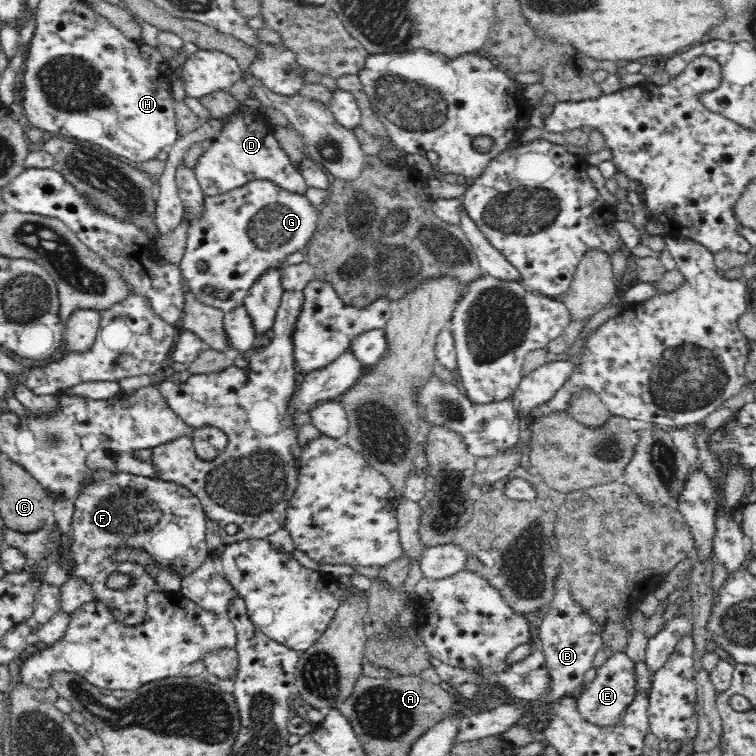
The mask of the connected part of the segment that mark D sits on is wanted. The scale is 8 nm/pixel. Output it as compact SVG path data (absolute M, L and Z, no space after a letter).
M242 118L231 121L226 121L220 128L220 134L211 141L208 150L204 150L204 154L198 158L194 166L193 171L205 196L224 194L250 181L260 179L272 181L288 192L304 195L308 187L305 178L280 146L272 133L273 129L257 120L252 124L242 122Z

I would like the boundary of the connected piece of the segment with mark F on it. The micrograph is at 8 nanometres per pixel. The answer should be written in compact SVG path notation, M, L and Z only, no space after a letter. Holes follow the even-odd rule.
M112 472L103 480L82 487L75 498L74 505L75 512L71 521L73 542L68 547L68 557L71 560L70 576L80 577L88 582L88 585L92 586L96 600L102 601L112 615L126 625L140 624L147 611L146 595L150 591L164 590L148 575L148 571L144 571L142 565L130 562L116 563L116 560L113 560L113 554L120 547L144 549L150 553L152 560L157 562L157 566L170 568L173 572L180 574L180 578L198 570L210 554L204 540L208 520L202 503L190 490L175 482L166 482L155 477L138 476L126 472ZM115 572L132 576L133 584L124 590L106 587L108 576Z

